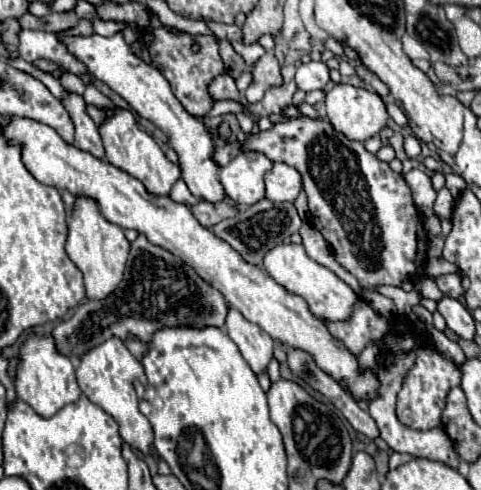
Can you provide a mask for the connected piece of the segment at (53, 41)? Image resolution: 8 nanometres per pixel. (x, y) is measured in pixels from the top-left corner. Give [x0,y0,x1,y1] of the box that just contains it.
[18,31,90,81]

